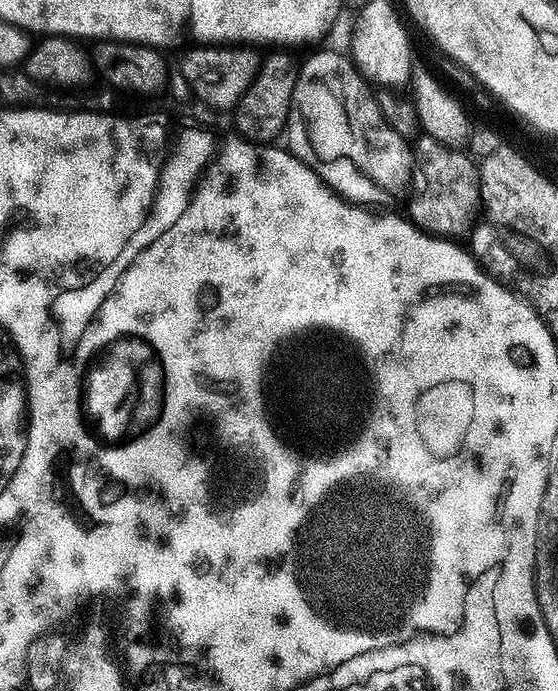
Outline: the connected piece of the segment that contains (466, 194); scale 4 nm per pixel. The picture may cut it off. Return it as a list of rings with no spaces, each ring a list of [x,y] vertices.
[[[420,134],[414,142],[414,164],[424,175],[424,189],[412,204],[410,219],[417,228],[441,238],[459,237],[472,208],[478,204],[477,169],[460,153],[459,147],[438,142],[433,136]]]

